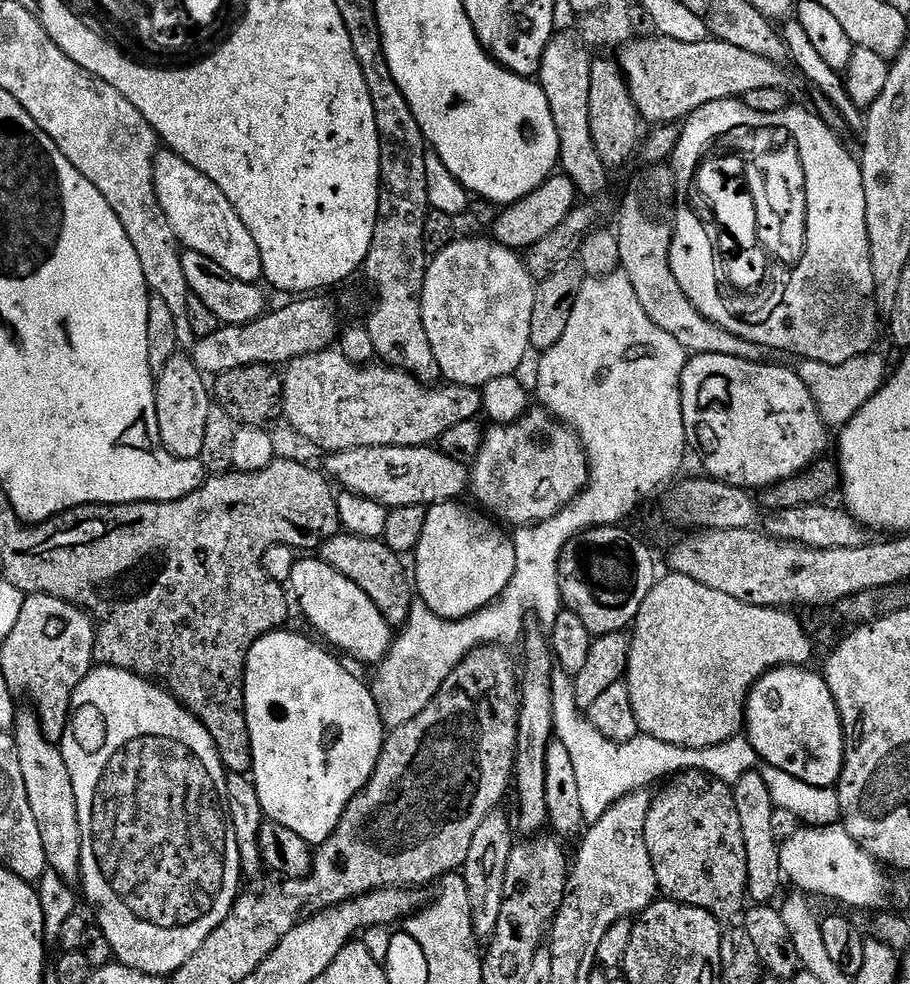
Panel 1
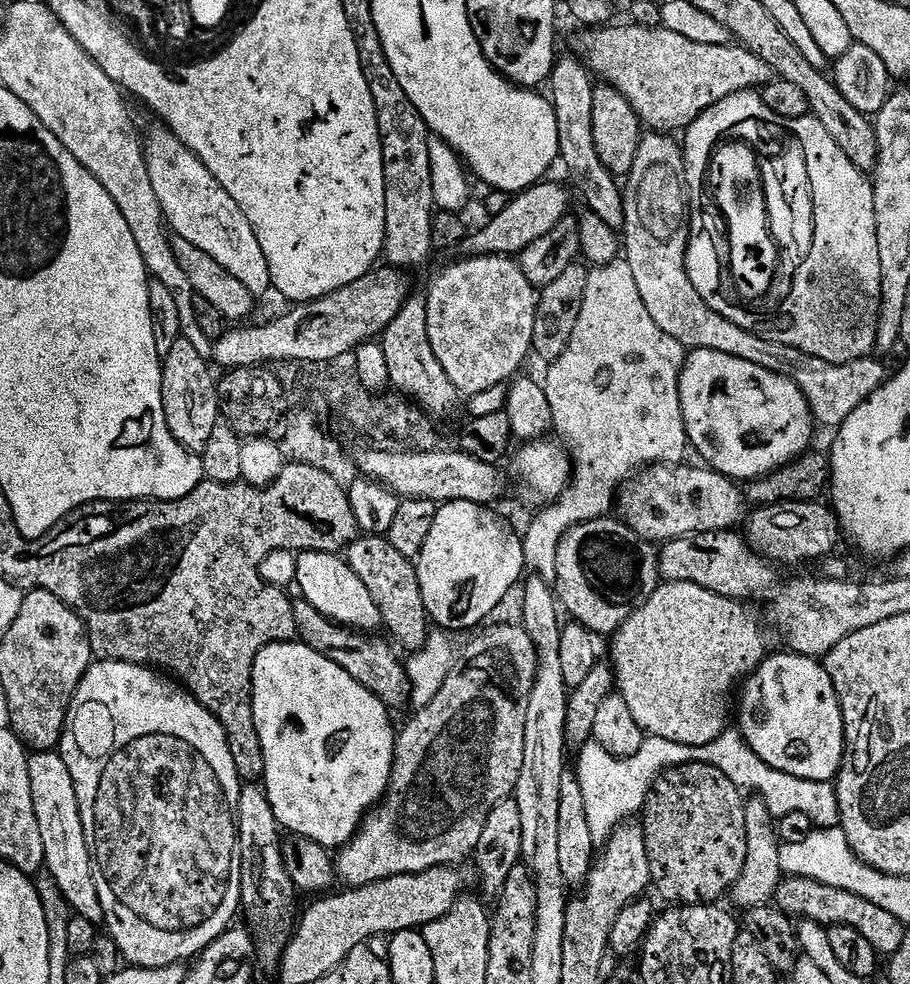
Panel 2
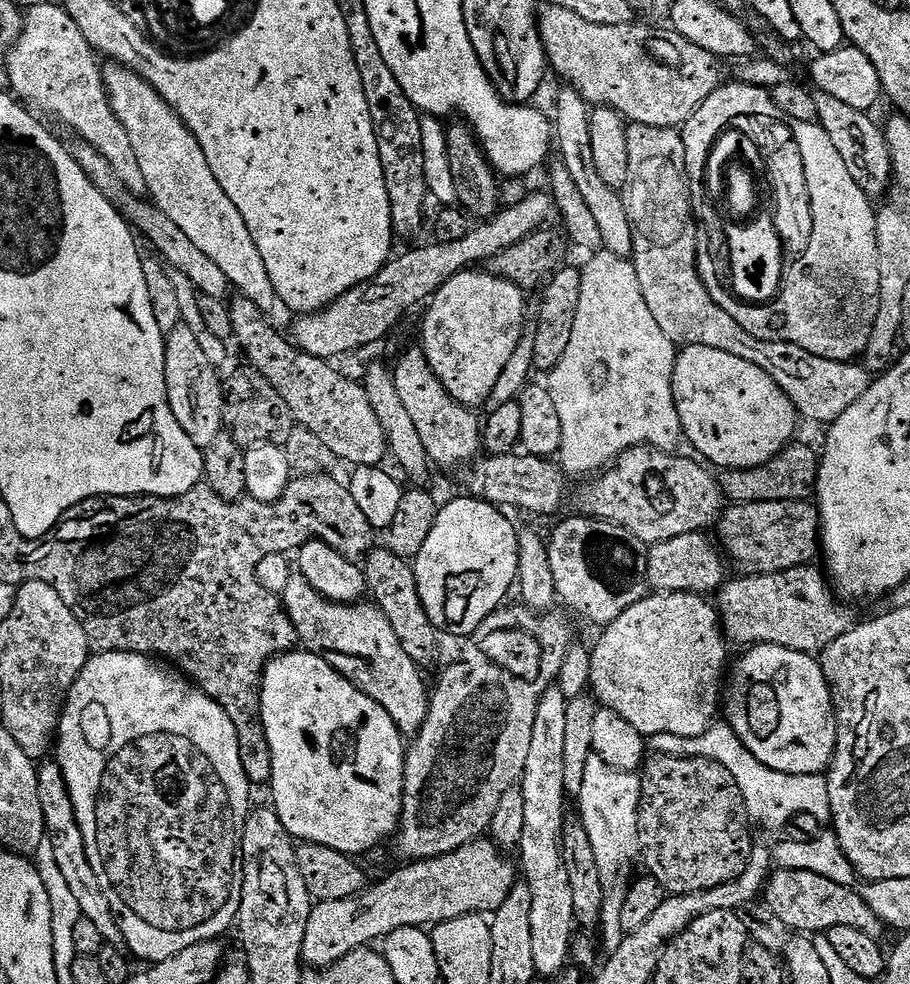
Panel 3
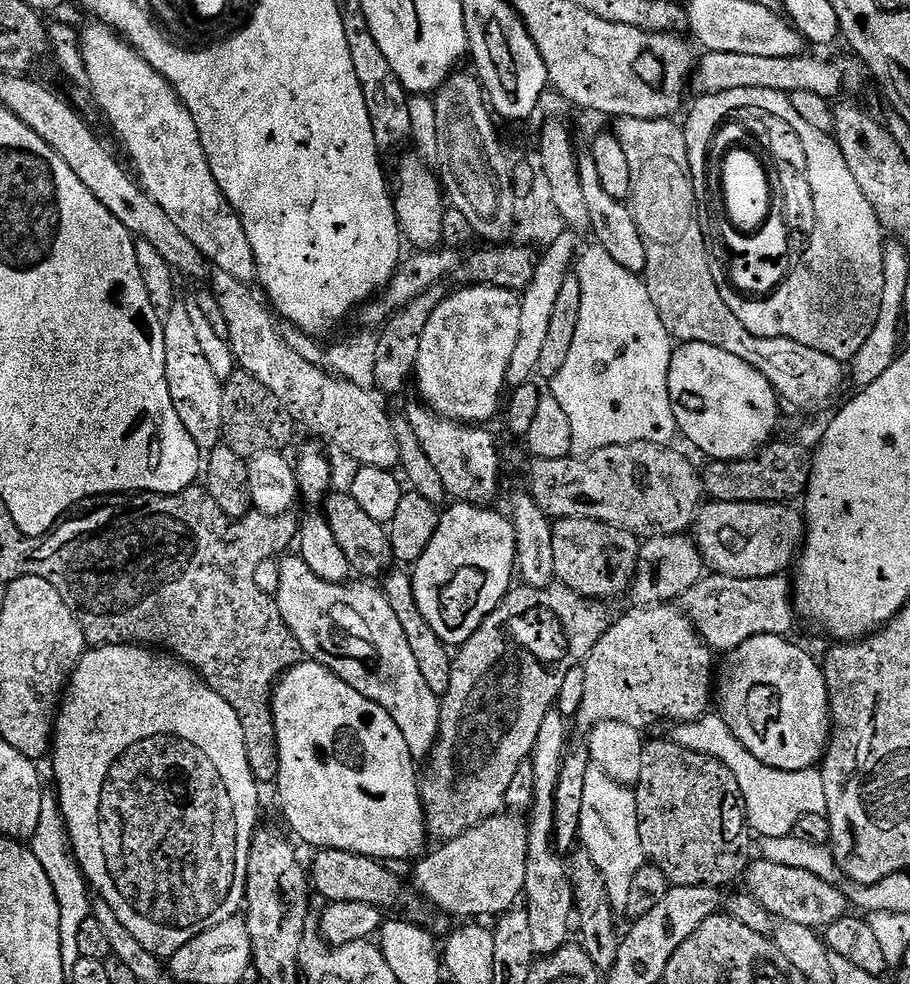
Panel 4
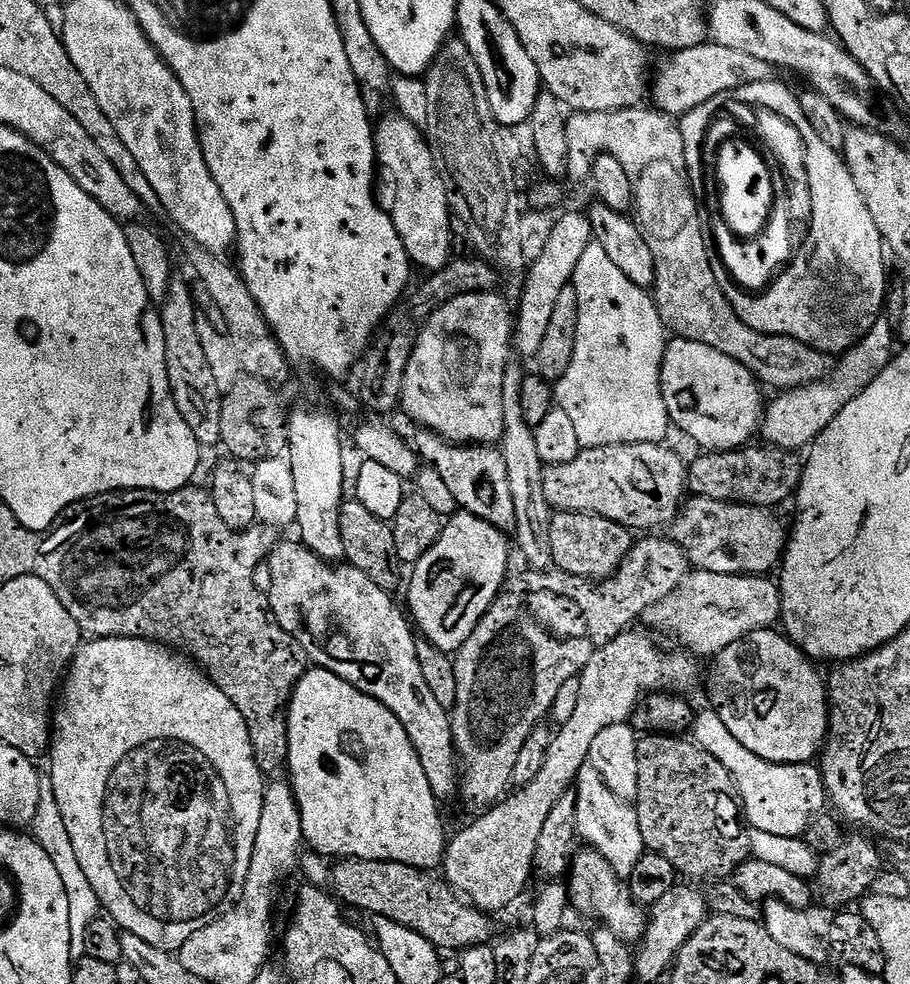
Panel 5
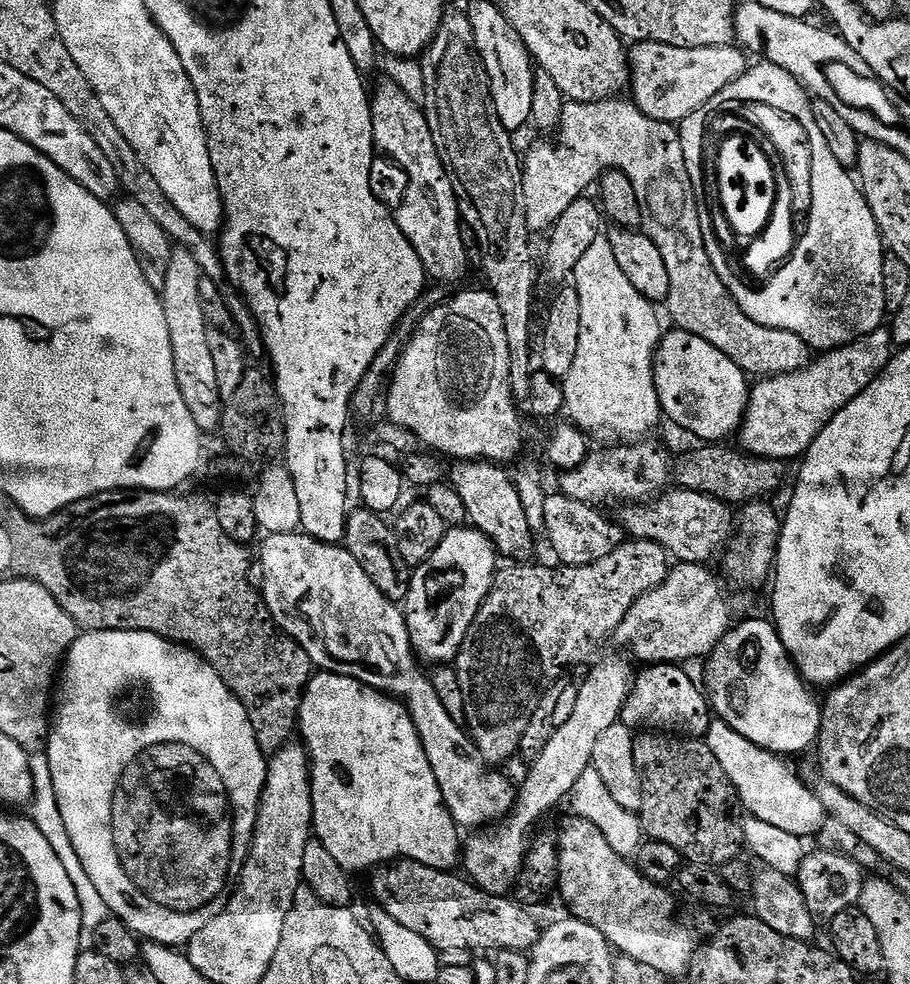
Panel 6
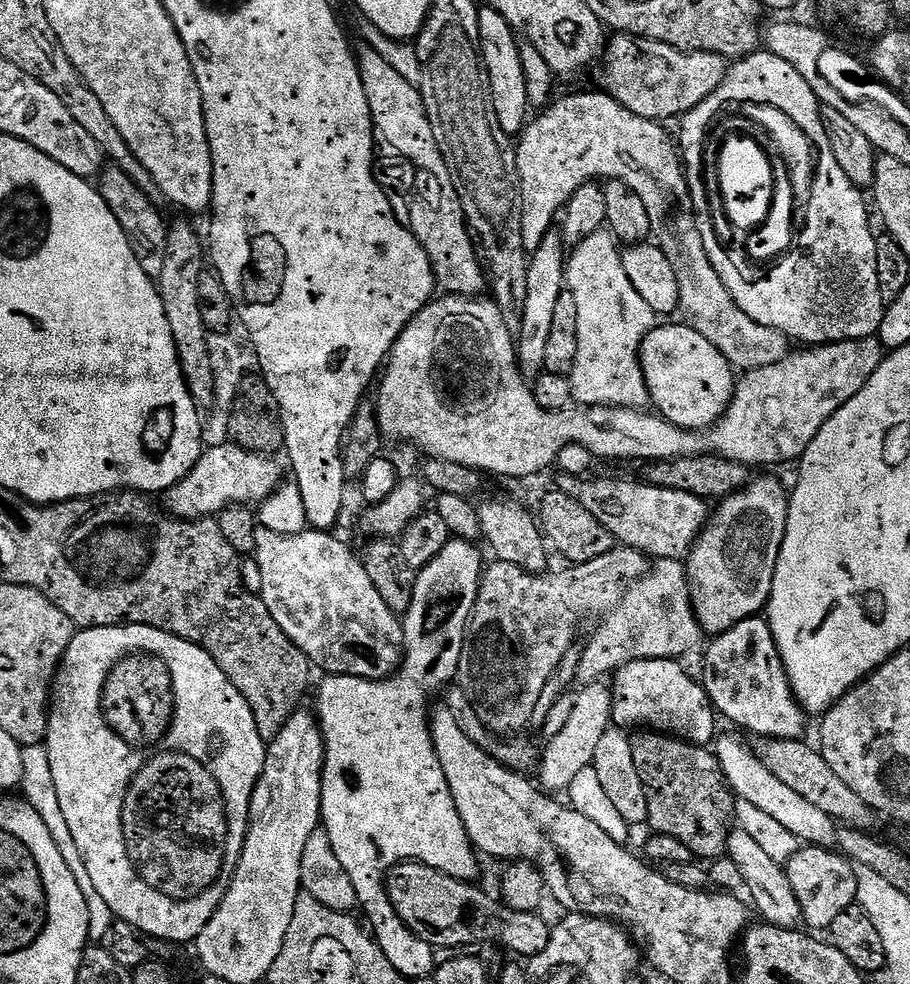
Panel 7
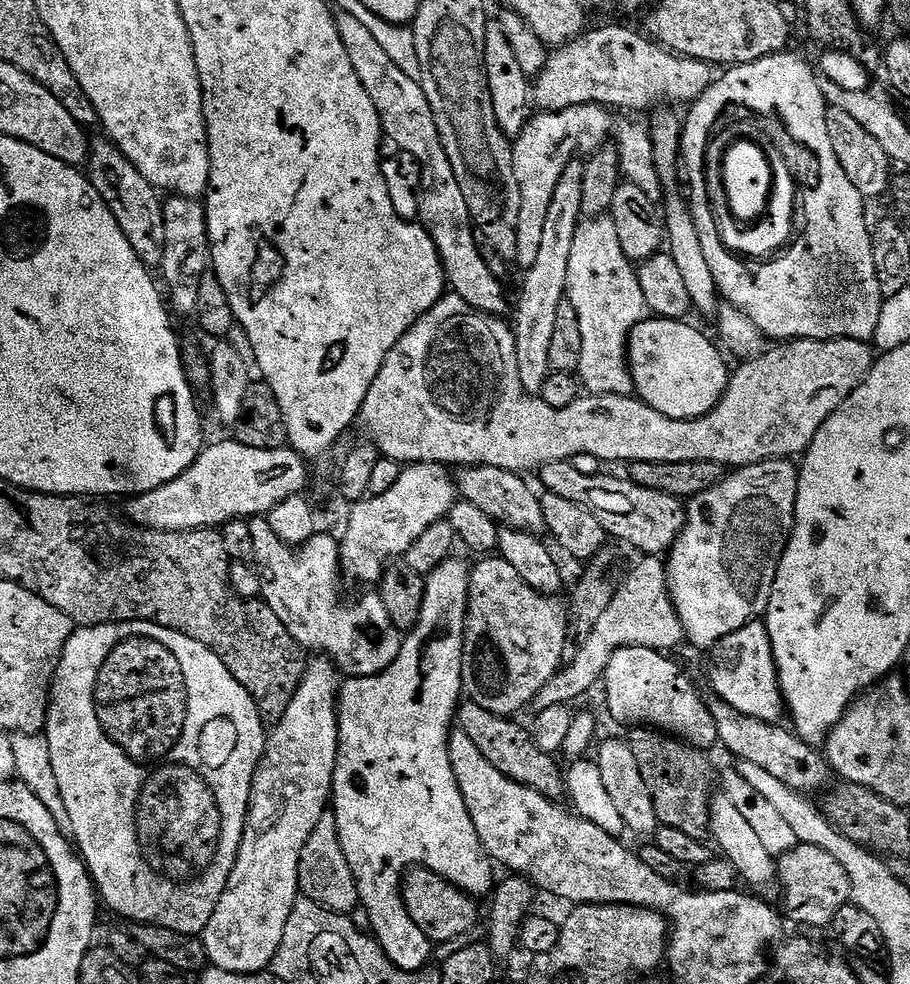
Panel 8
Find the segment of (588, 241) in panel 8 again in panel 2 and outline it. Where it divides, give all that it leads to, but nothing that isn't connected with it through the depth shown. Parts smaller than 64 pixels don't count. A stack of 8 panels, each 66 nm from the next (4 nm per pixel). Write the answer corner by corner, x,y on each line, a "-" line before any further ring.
618,258
614,262
610,262
601,268
593,267
588,273
588,281
586,282
586,290
582,302
578,305
576,313
576,325
574,326
574,334
570,338
568,348
557,360
551,361
547,365
548,373
542,376
544,393
550,402
550,410
552,411
552,427
555,435
559,437
565,448
568,450
569,456
572,458
572,478
568,481
568,488
560,495
553,504
549,504
535,513
536,517
528,524
528,529
523,529
522,539
524,541
524,562
525,565
532,564
539,575
548,578
556,571
556,555
558,554
558,542
562,542
562,538
574,526
578,526
582,522
590,522
591,520
602,520
609,515
608,512
613,511
614,505
618,500
618,493
637,472
654,464
679,464
685,459
684,456
690,452
688,443
688,431
684,425
684,415
682,414
682,406
680,405
680,369
684,367
686,359
686,349
679,344
674,338
670,338
670,334
666,334
658,326
658,322
654,322
654,318
650,318
650,310
646,310
646,302
642,302
642,294
638,294
638,286
634,282
634,270
630,270
627,259

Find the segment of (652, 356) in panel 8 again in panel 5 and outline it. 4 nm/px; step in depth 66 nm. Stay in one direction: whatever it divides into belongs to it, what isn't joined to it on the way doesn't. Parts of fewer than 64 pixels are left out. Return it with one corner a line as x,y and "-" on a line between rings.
679,338
669,339
668,349
664,352
662,358
662,374
660,375
662,382
662,394
666,398
666,410
668,411
669,421
673,425
676,424
700,447
704,452
733,452
736,448
743,448
749,443
748,440
753,435
754,437
760,431
760,422
764,418
764,410
766,407
766,396
763,396
762,385
756,379
756,375
752,373
746,366
742,366
742,362
738,362
734,358
730,358
730,354
722,354
722,350
714,350
714,346
706,346
702,342
694,342
693,340
682,340

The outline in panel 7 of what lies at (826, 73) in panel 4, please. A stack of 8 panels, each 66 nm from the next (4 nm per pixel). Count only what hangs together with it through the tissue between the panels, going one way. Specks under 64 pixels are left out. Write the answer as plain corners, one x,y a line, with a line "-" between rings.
627,34
613,35
607,41
602,64
603,60
603,87
608,95
630,110
630,114
657,122
675,121
697,108
705,98
714,94
714,90
718,90
730,67
729,61
718,54
683,52
657,40

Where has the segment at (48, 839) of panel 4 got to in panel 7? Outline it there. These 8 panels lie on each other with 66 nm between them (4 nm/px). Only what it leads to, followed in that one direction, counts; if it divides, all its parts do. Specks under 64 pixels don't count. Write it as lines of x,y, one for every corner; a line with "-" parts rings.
35,744
29,748
21,747
22,754
22,778
20,779
19,791
23,799
38,812
42,822
46,822
46,830
50,830
50,838
58,845
62,858
66,858
66,866
74,874
82,894
86,898
86,910
88,911
88,939
92,942
103,942
106,938
106,930
110,930
113,922
113,914
110,906
102,902
102,898
94,890
94,882
90,882
90,874
86,874
86,866
82,854
78,854
78,845
70,834
70,826
62,815
62,805
58,802
58,790
54,790
54,770
50,770
50,754
44,744

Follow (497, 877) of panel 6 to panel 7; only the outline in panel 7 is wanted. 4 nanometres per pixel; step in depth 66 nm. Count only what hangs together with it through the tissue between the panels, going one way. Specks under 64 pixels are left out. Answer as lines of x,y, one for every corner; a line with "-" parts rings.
604,682
589,684
581,687
579,691
575,693
576,701
574,702
574,711
566,721
566,727
563,728
558,735
551,737
551,739
547,741
548,745
543,745
542,748
542,755
538,765
538,773
540,772
538,784
539,787
548,794
563,793
570,786
570,782
574,782
574,778
581,770
592,767
594,749
598,747
598,741
601,740
602,734
606,734
612,724
612,694
609,685

